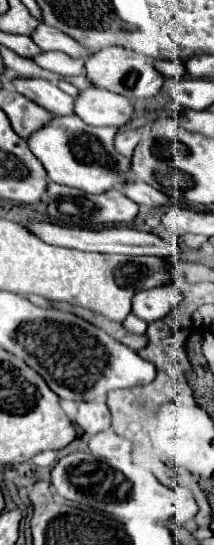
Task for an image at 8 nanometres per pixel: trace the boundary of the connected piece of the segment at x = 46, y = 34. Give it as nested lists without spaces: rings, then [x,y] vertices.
[[[39,22],[37,28],[31,32],[29,36],[41,50],[61,50],[61,52],[67,52],[75,58],[83,56],[91,56],[91,52],[85,48],[85,46],[79,46],[79,42],[75,42],[73,38],[67,38],[63,32]]]

